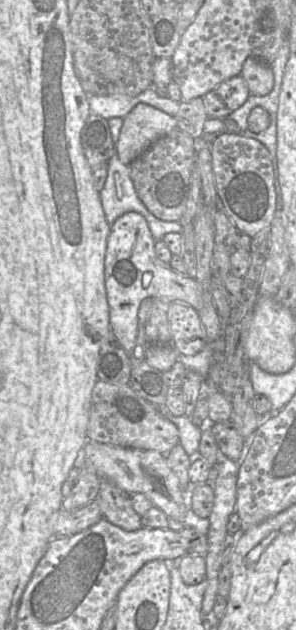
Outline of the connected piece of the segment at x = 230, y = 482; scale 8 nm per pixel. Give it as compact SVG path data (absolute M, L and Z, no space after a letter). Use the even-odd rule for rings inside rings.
M237 475L215 476L212 480L214 488L214 505L209 516L207 535L208 550L205 554L206 580L208 582L202 602L202 614L212 613L218 594L218 576L221 571L220 552L227 533L230 515L236 511Z

